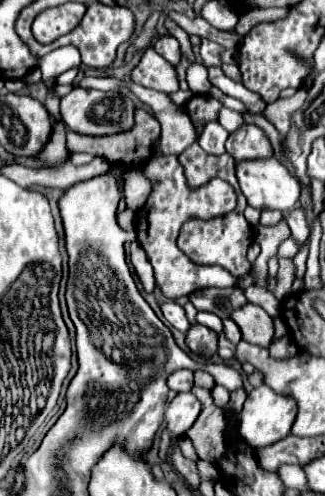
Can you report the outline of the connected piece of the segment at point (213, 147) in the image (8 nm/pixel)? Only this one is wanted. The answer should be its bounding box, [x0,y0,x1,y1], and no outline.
[199,121,227,155]

